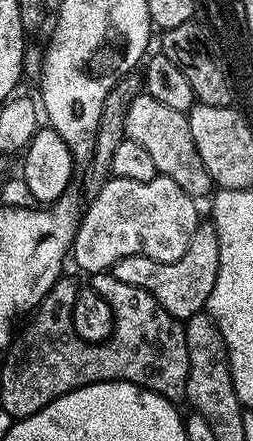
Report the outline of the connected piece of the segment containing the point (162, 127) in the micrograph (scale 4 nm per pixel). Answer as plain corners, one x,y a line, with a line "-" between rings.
142,91
127,111
125,132
128,140
143,143
160,176
179,183
179,187
183,187
183,191
187,191
187,195
194,199
210,196
214,188
213,180
211,175
207,175
207,167
203,167
203,159
199,159
199,151
195,151
195,139
191,139
191,127
186,114
159,103
159,99

